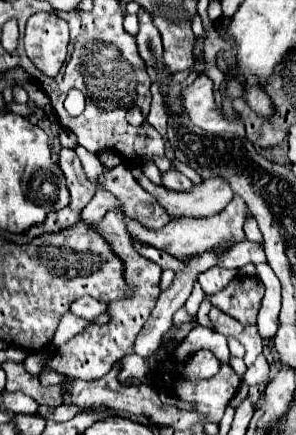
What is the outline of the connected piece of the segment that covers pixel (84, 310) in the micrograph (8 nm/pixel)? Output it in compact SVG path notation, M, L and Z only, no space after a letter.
M81 297L71 305L71 311L75 311L75 315L79 317L85 317L87 321L93 321L95 317L107 311L107 303L93 299L93 297Z

